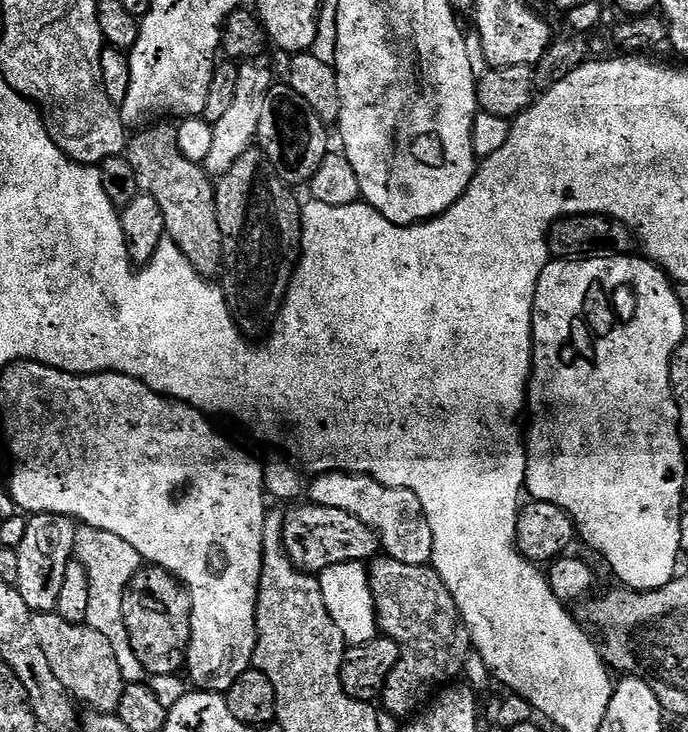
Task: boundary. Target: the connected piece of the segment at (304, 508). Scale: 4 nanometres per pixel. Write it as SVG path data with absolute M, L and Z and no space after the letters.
M297 503L284 512L284 549L299 572L319 574L339 564L364 564L381 555L380 539L366 522L330 506Z

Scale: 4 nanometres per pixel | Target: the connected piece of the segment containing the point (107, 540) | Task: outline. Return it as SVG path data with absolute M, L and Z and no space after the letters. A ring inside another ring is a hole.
M77 525L75 530L75 559L83 565L90 578L89 603L86 609L85 624L92 627L109 641L115 655L120 672L127 684L145 683L149 679L148 671L134 648L130 646L129 631L126 630L125 618L122 613L122 598L134 574L143 567L144 557L138 550L123 540L118 534L99 530L98 527Z

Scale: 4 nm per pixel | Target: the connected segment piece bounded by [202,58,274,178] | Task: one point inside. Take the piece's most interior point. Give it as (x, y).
(234, 133)

